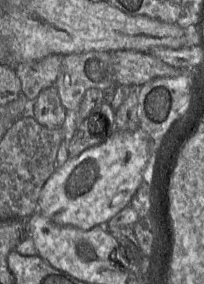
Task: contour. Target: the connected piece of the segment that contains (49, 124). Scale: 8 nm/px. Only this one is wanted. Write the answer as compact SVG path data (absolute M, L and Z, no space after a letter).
M56 85L42 90L32 103L32 116L47 128L60 128L67 117Z

